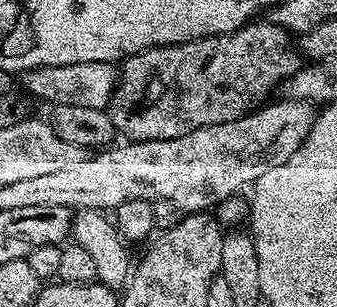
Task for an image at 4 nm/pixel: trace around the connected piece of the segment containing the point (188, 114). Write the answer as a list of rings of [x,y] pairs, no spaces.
[[[256,19],[233,33],[194,39],[181,45],[163,45],[125,57],[118,69],[116,92],[112,94],[110,106],[117,134],[129,142],[165,141],[178,139],[207,125],[221,125],[243,117],[253,107],[259,106],[276,84],[277,88],[301,68],[301,58],[293,42],[291,45],[288,41],[291,41],[290,34],[282,27],[267,19]]]

